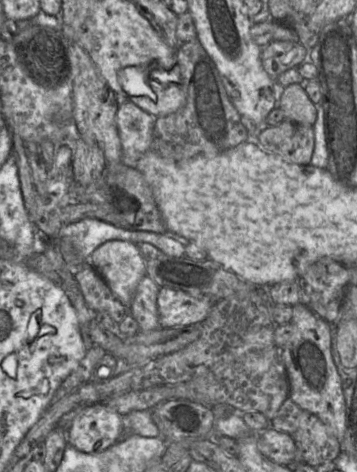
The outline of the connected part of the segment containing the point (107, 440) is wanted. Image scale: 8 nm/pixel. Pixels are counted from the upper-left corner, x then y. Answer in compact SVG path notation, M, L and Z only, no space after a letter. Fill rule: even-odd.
M105 403L76 409L67 426L67 442L75 449L88 454L100 453L123 436L122 416Z

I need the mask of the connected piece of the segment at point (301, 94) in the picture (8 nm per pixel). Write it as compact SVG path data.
M298 83L290 84L284 88L277 107L282 110L286 120L289 121L313 126L317 119L315 104Z

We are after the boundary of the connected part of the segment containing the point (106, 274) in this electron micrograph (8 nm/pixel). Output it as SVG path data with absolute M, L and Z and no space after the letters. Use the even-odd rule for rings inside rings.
M106 241L91 253L89 263L130 309L137 286L146 275L146 264L138 246L129 241Z

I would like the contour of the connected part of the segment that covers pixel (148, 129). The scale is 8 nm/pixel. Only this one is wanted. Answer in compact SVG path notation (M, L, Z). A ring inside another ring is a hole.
M131 101L119 105L116 122L126 165L135 168L140 157L152 148L154 119Z

